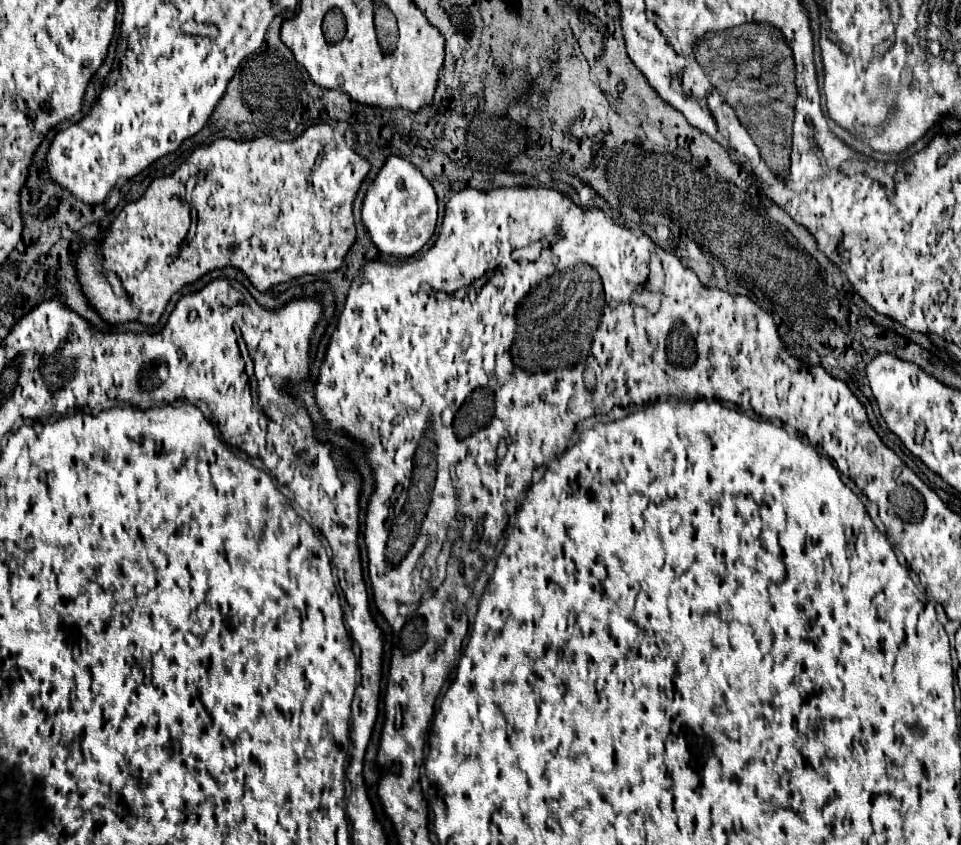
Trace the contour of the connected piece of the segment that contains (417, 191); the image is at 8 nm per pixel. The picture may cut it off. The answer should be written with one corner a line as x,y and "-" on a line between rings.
394,155
388,157
382,171
368,187
362,205
362,221
374,245
382,253
390,253
396,257
410,257
418,253
434,235
436,215
438,215
438,203
430,181
410,161

